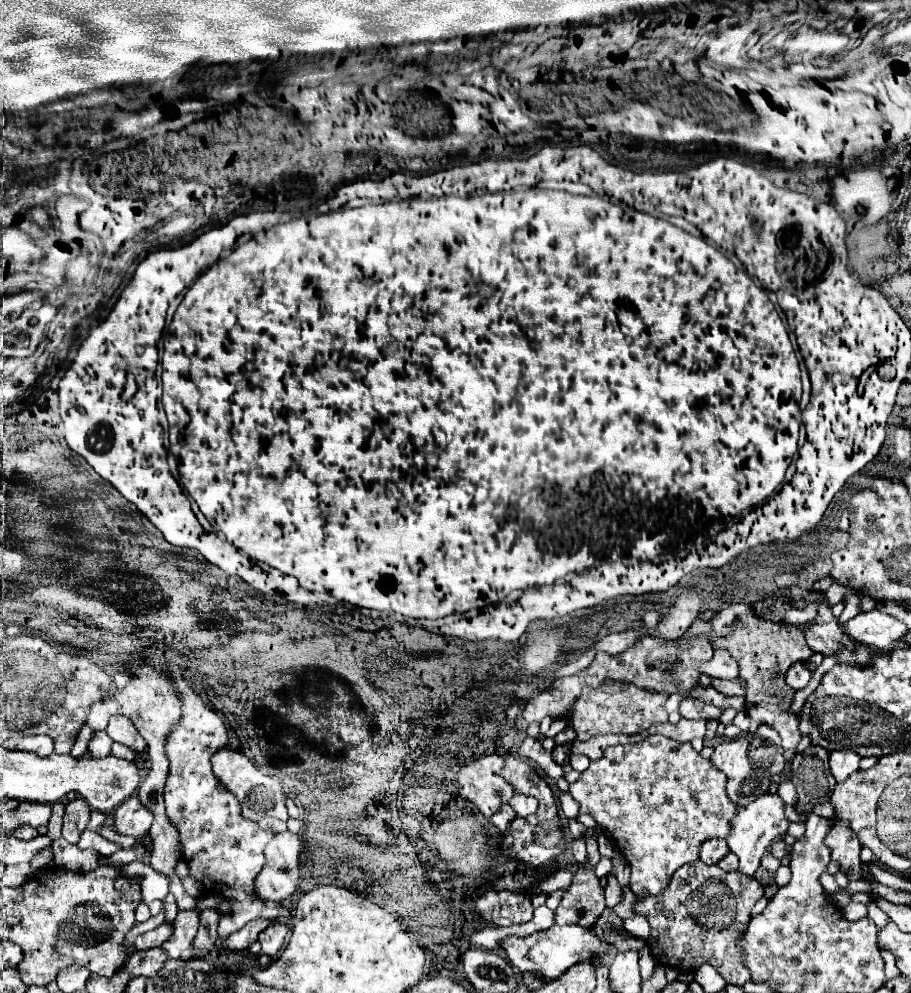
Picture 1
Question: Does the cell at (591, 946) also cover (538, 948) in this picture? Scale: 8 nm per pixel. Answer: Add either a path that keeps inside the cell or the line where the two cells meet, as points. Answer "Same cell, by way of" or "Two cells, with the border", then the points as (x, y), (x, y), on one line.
Same cell, by way of (564, 950)

